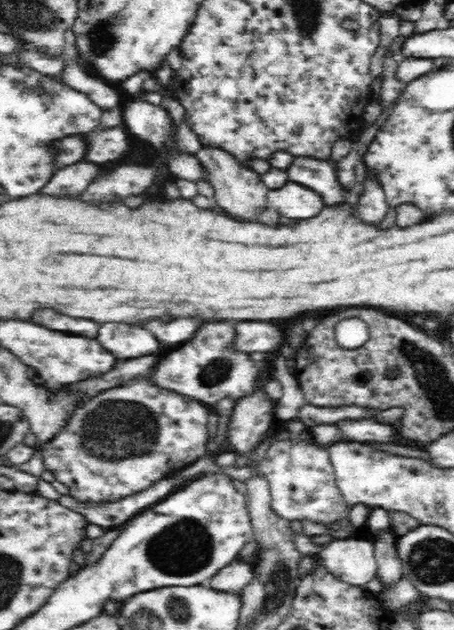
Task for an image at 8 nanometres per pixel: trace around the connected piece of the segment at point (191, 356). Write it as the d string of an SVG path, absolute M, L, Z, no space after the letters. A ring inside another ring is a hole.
M206 323L184 345L170 351L170 355L166 355L150 375L142 378L157 389L173 391L200 400L208 406L226 397L236 401L253 390L253 381L260 372L264 373L264 368L252 361L248 354L231 353L229 345L232 338L230 327L222 323Z

